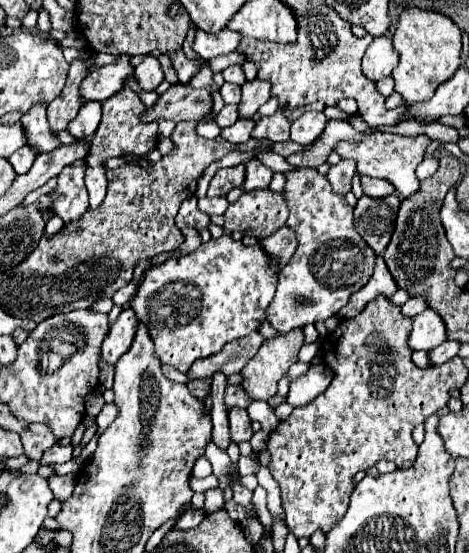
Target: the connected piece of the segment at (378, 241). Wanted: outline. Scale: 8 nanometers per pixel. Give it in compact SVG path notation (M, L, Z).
M392 194L386 198L362 196L354 208L354 228L378 256L390 242L398 206L400 196Z

